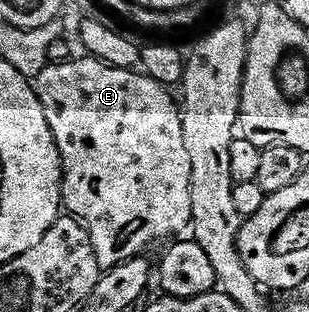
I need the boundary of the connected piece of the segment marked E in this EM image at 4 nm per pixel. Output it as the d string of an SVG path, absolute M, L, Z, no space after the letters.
M71 58L66 63L47 63L44 71L36 78L36 91L44 106L48 126L56 138L56 146L60 150L60 158L62 159L62 207L90 235L90 241L94 247L94 257L99 269L109 270L126 260L141 257L145 253L142 251L149 244L156 243L157 240L167 239L166 241L169 241L171 238L177 237L179 235L177 232L190 224L190 215L192 214L192 162L188 158L188 146L184 146L182 114L179 105L177 103L174 105L173 98L166 93L169 92L167 85L158 84L151 76L138 70L114 68L100 60L85 59Z

